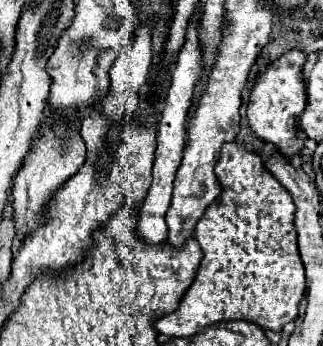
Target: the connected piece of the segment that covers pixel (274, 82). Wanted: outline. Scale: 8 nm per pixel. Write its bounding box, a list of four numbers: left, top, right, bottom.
[248,50,306,160]

